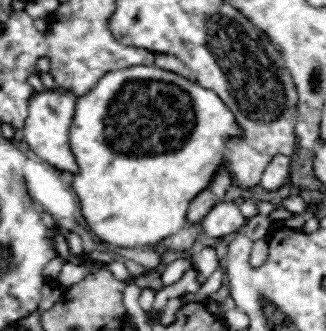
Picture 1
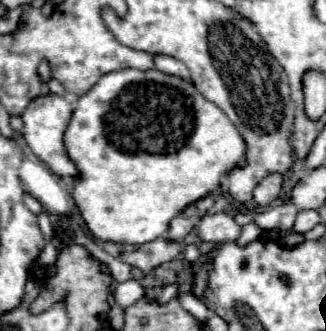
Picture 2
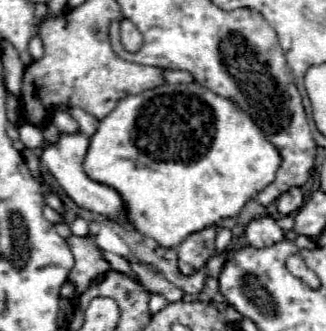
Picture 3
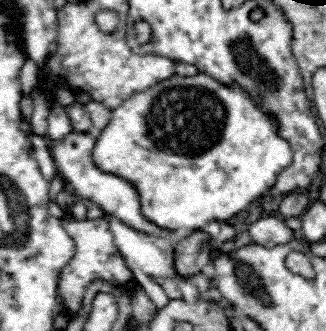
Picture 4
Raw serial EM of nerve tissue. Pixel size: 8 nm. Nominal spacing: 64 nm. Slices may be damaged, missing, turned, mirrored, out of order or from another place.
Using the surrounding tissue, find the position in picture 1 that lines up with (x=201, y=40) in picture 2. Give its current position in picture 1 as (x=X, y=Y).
(x=196, y=33)

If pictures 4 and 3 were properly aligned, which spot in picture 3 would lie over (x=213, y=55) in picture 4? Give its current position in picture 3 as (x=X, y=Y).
(x=202, y=58)

